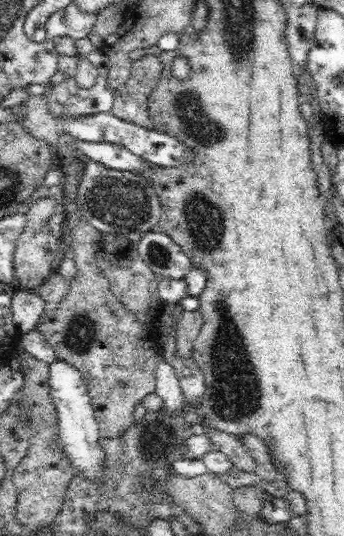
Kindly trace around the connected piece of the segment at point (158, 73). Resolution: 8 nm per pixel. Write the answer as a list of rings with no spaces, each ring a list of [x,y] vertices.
[[[145,56],[132,62],[132,76],[121,88],[115,90],[114,104],[111,114],[126,121],[153,129],[153,121],[149,117],[148,99],[152,90],[162,78],[163,63],[157,56]]]

